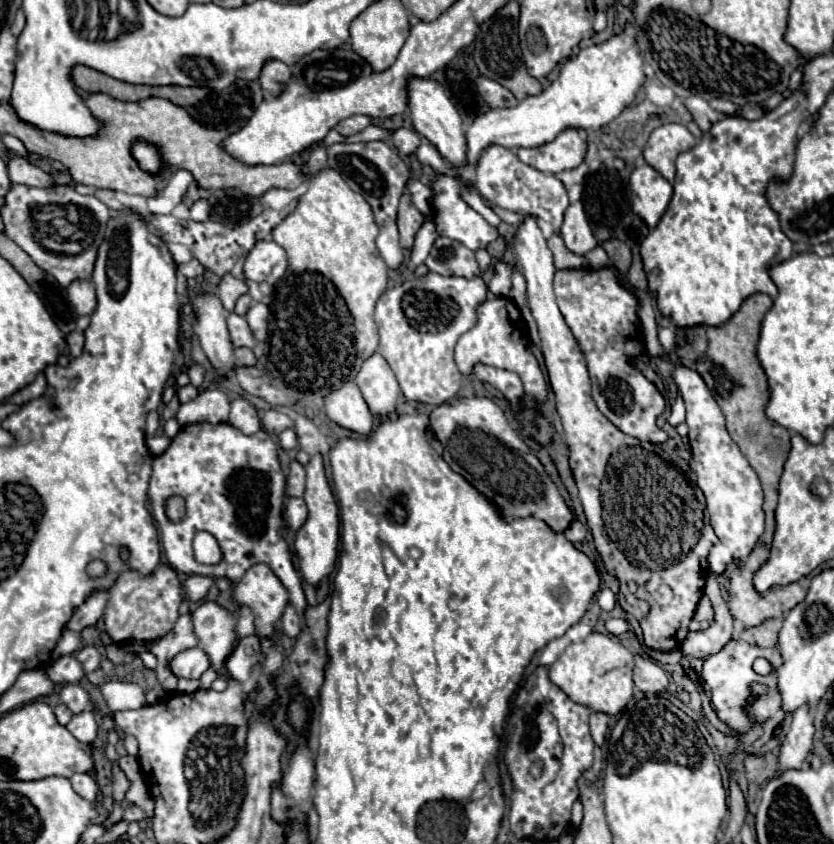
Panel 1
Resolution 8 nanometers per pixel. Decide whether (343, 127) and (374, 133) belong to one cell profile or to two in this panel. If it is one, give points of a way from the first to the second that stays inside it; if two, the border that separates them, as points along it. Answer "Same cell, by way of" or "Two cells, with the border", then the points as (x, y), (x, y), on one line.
Two cells, with the border (345, 138), (361, 133), (370, 124), (374, 122)

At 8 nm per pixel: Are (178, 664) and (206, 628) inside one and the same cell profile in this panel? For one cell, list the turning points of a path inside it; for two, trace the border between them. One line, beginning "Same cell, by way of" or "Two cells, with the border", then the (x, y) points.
Two cells, with the border (198, 646), (205, 651), (210, 659), (209, 669), (201, 675), (199, 680)

